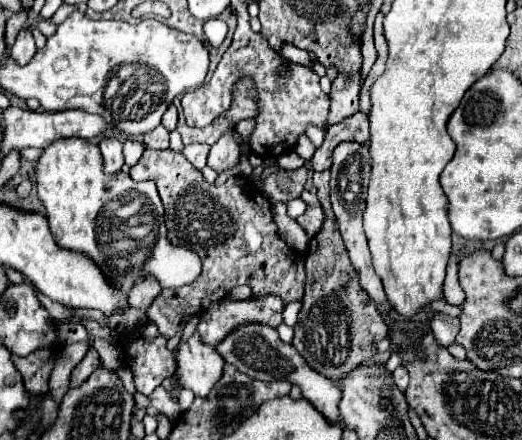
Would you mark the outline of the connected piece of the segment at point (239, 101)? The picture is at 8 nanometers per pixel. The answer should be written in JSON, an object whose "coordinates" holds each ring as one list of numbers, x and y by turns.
{"coordinates":[[241,77,233,89,233,100,228,110,221,113,213,123,209,123,203,129,189,127,185,123,185,117,181,106,181,96,173,100,178,109,177,131,181,133,181,139,185,145,189,143,209,143,213,145,225,131,229,131,237,121,251,119,257,115,257,91,250,77]]}

